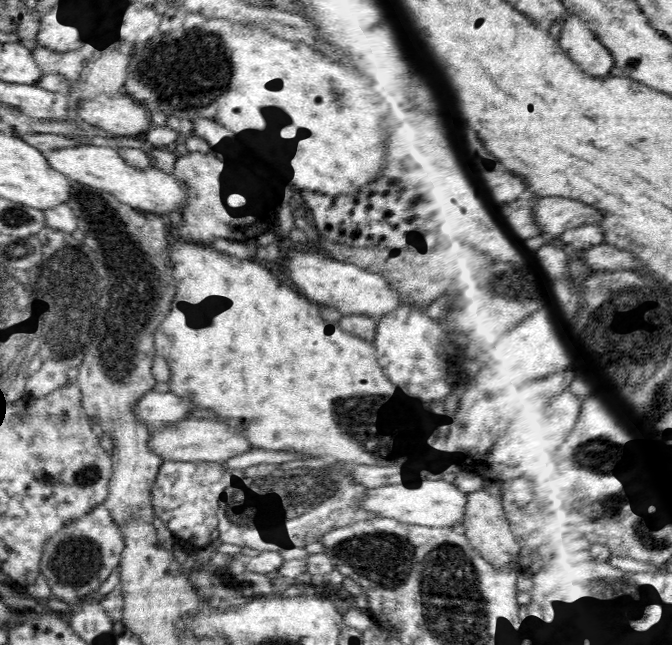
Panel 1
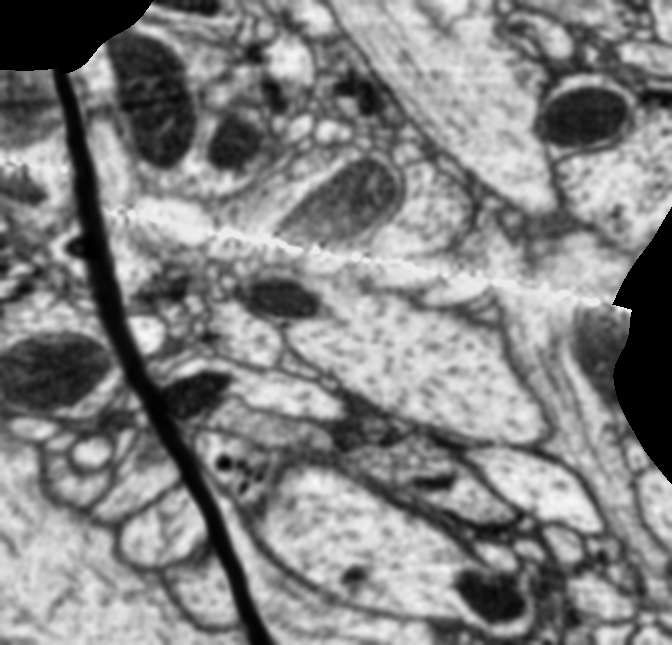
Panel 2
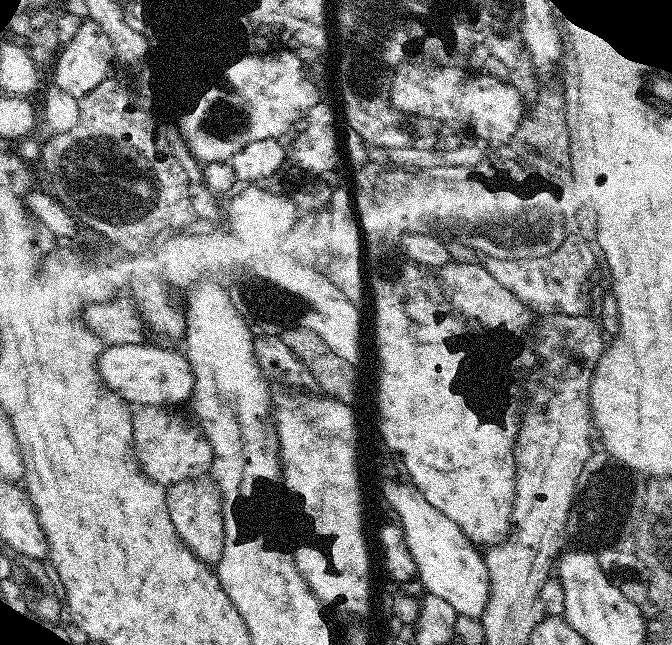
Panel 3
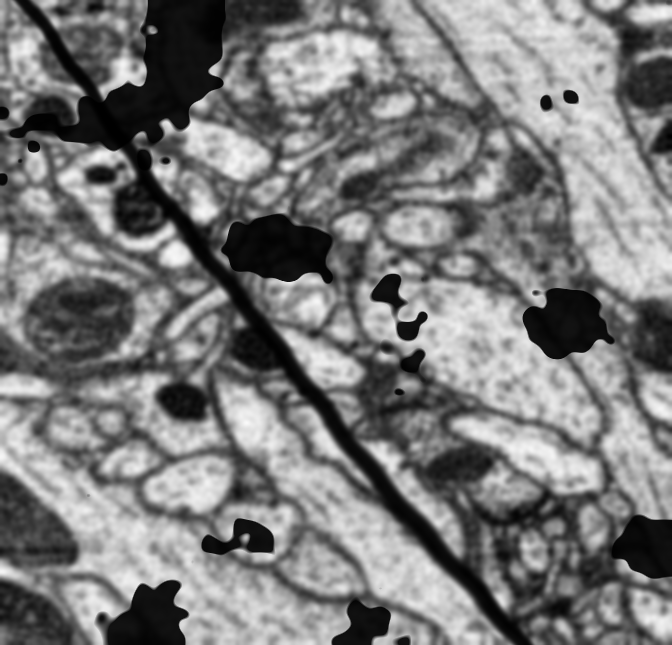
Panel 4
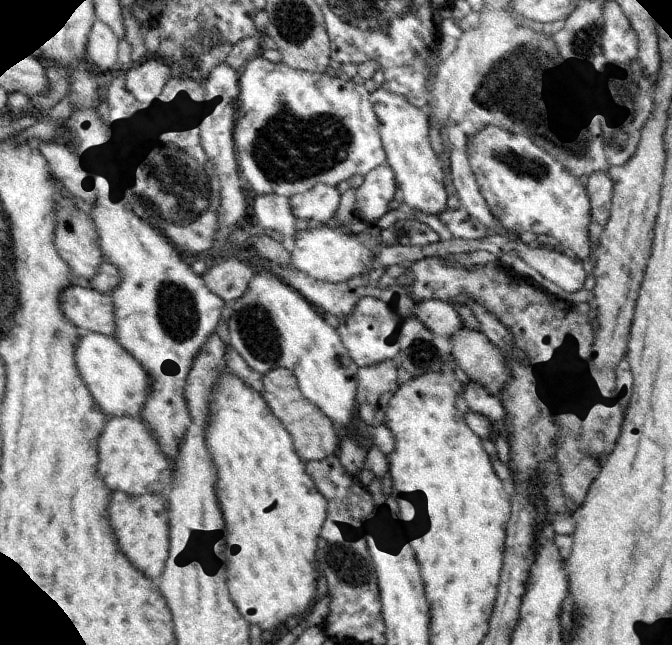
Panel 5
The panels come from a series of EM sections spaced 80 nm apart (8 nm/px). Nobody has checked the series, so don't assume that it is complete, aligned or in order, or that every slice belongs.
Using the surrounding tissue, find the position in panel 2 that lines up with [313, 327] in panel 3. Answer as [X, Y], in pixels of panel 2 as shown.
[228, 399]

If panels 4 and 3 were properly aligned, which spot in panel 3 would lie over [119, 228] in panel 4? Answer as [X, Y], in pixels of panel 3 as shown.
[186, 128]

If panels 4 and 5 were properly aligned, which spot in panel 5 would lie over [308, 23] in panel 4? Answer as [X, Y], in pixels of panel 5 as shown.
[565, 152]

